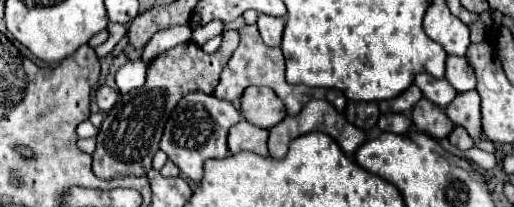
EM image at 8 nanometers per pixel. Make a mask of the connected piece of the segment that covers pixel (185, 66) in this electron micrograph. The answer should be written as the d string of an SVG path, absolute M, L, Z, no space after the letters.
M228 31L226 37L216 53L204 53L194 41L180 43L164 53L148 65L148 79L140 89L128 93L128 97L120 95L118 103L106 113L104 123L96 135L98 145L94 151L94 175L100 179L114 179L114 177L142 177L152 169L152 157L158 151L158 143L162 137L162 127L170 117L170 111L176 107L178 99L186 95L186 91L206 91L212 93L218 85L220 73L228 59L232 57L234 49L240 43L238 31Z

